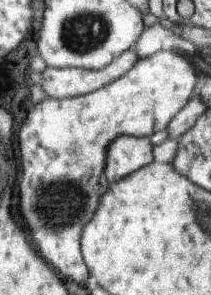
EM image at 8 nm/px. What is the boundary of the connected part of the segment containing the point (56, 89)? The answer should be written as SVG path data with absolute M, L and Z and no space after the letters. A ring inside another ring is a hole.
M129 49L117 56L111 64L98 70L47 67L41 72L41 87L49 98L59 100L86 95L121 78L137 60L139 55Z

